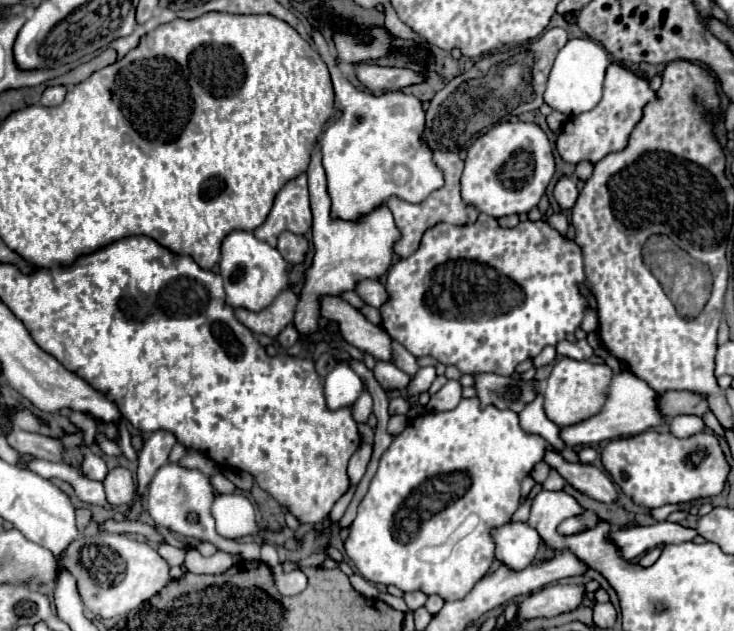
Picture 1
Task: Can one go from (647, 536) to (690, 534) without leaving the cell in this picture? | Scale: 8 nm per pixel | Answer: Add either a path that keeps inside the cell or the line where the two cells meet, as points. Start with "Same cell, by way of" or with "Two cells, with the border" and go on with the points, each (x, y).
Same cell, by way of (666, 536)

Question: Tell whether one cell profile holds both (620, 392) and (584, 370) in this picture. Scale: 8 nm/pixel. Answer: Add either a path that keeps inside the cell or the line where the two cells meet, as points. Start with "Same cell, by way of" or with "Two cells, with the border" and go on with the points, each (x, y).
Two cells, with the border (588, 419), (590, 416), (597, 415), (604, 407), (606, 398), (608, 398), (608, 388), (610, 388), (610, 382), (614, 374)

